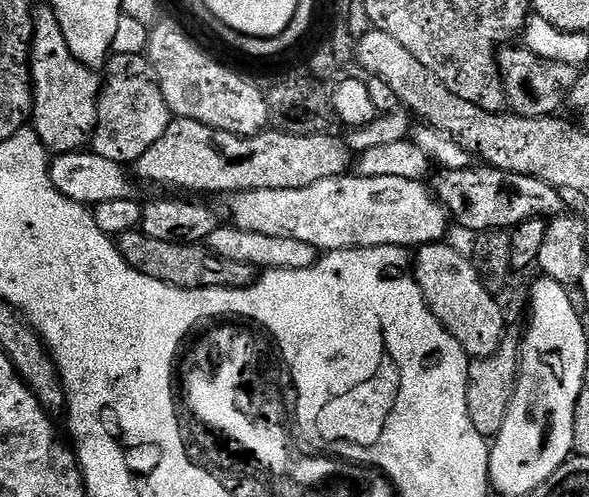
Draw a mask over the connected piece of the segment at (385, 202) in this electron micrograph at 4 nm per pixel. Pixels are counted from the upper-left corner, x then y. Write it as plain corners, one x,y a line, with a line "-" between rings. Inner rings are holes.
345,174
314,182
314,186
302,186
302,190
250,190
233,192
228,204
232,211
231,223
242,230
258,234
270,234
270,238
298,238
298,242
310,242
321,253
337,252
347,248
373,248
374,246
398,246
409,250
422,244
438,244
445,239
450,225
448,211
430,191
427,183
410,178
366,178

